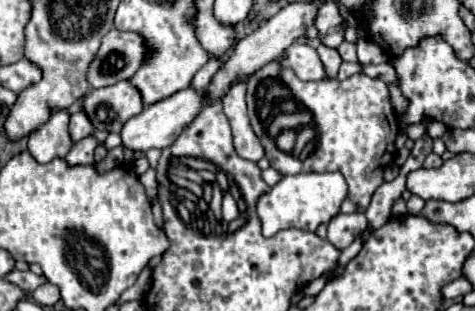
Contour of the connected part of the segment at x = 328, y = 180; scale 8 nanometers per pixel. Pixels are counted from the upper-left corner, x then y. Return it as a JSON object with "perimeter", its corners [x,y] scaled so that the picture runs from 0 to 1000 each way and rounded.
{"perimeter":[[[657,553],[657,559],[594,566],[594,579],[543,643],[543,695],[552,707],[552,752],[568,765],[581,746],[602,733],[665,746],[674,720],[691,720],[716,682],[716,662],[728,637],[733,637],[733,598],[716,553],[686,553],[686,559]]]}

